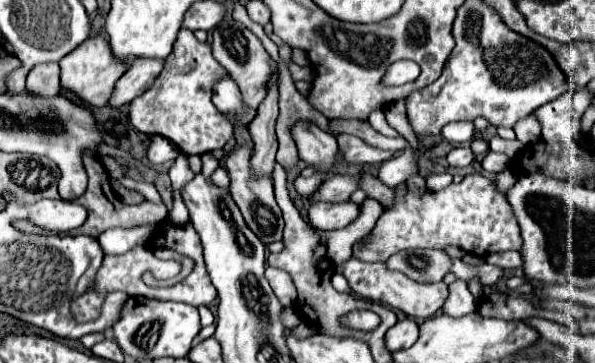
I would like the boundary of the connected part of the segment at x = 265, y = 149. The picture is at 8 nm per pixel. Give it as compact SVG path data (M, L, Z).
M277 84L269 86L267 98L257 110L257 118L247 126L251 140L255 144L253 156L251 156L251 170L253 170L253 180L261 176L271 176L273 166L275 166L275 152L277 152L277 136L275 136L275 120L279 116L279 106L277 106L279 90Z

